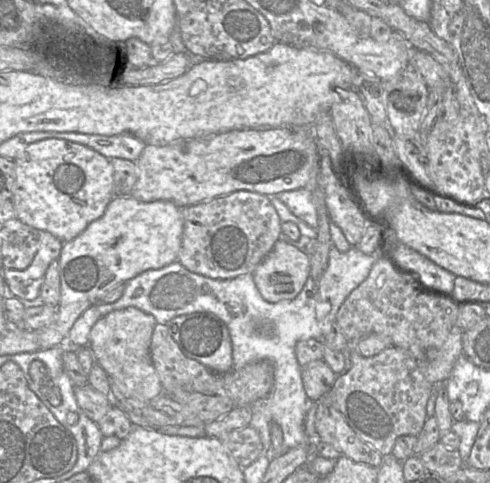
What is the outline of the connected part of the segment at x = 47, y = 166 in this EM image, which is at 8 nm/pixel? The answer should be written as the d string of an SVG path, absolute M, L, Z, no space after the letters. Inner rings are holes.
M45 139L29 144L14 163L15 181L11 201L15 218L30 227L51 233L63 243L77 237L90 223L100 218L114 197L110 160L87 146L63 139Z

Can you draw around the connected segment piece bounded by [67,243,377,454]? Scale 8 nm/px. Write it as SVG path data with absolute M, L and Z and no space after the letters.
M332 243L328 266L319 279L308 277L303 289L292 300L269 303L258 291L253 273L239 275L232 279L212 279L186 269L178 261L160 269L150 269L132 278L125 284L121 298L113 303L96 303L86 309L75 321L68 333L68 342L75 347L89 344L89 335L94 324L111 311L128 307L138 308L152 315L157 323L167 324L171 319L195 312L209 312L226 324L231 342L233 369L248 363L269 359L274 365L274 382L270 393L256 400L252 405L249 426L255 429L263 445L263 454L271 453L271 426L277 424L283 433L283 451L308 445L310 438L304 428L311 401L302 382L302 367L295 347L305 339L323 339L336 321L336 314L347 296L369 275L377 258L365 254L356 246L346 252L339 251Z

